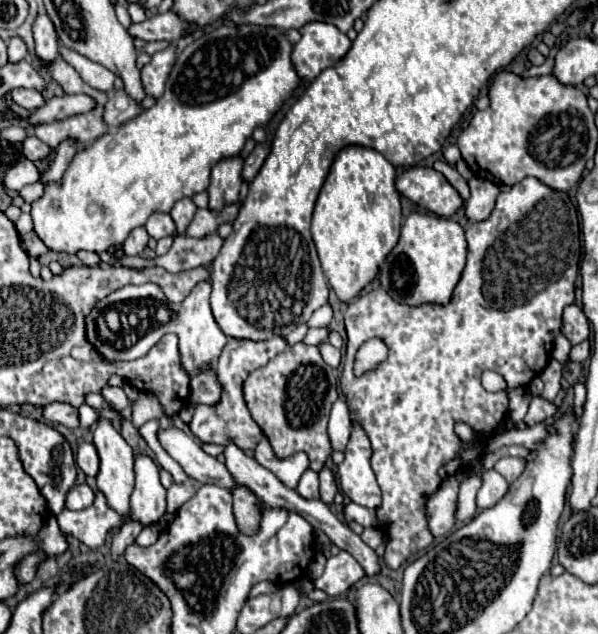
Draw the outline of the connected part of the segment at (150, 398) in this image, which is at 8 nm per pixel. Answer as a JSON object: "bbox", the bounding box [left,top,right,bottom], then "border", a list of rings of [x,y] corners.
{"bbox":[132,392,164,428],"border":[[[142,392],[132,406],[132,424],[138,428],[138,426],[146,424],[148,420],[154,420],[160,416],[164,416],[164,408],[162,408],[160,400],[150,392]]]}

